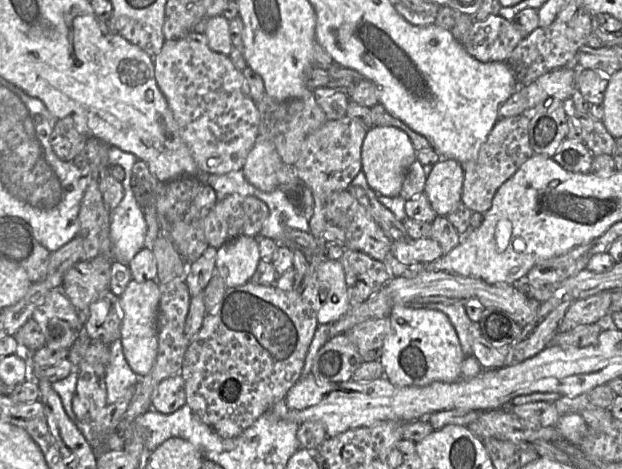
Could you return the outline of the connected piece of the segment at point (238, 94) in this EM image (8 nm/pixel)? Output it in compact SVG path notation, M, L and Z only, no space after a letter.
M194 31L180 39L165 40L161 51L153 60L157 85L165 96L180 135L201 173L223 175L242 170L259 137L259 112L256 103L247 93L242 71L232 64L229 56L212 51L204 33Z

